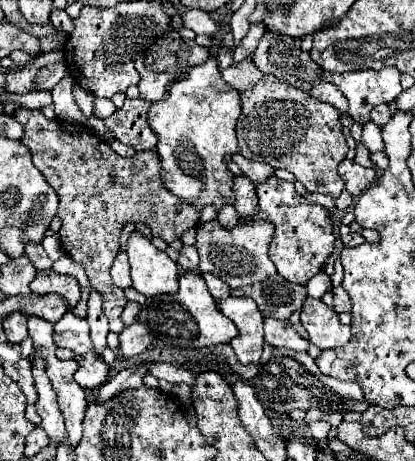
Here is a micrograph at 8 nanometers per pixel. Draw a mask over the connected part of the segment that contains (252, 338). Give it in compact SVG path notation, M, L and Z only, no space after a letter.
M227 297L217 299L217 309L225 317L229 317L239 335L231 341L231 347L235 349L235 355L243 365L259 363L261 351L263 351L263 315L257 309L257 303L249 297Z

